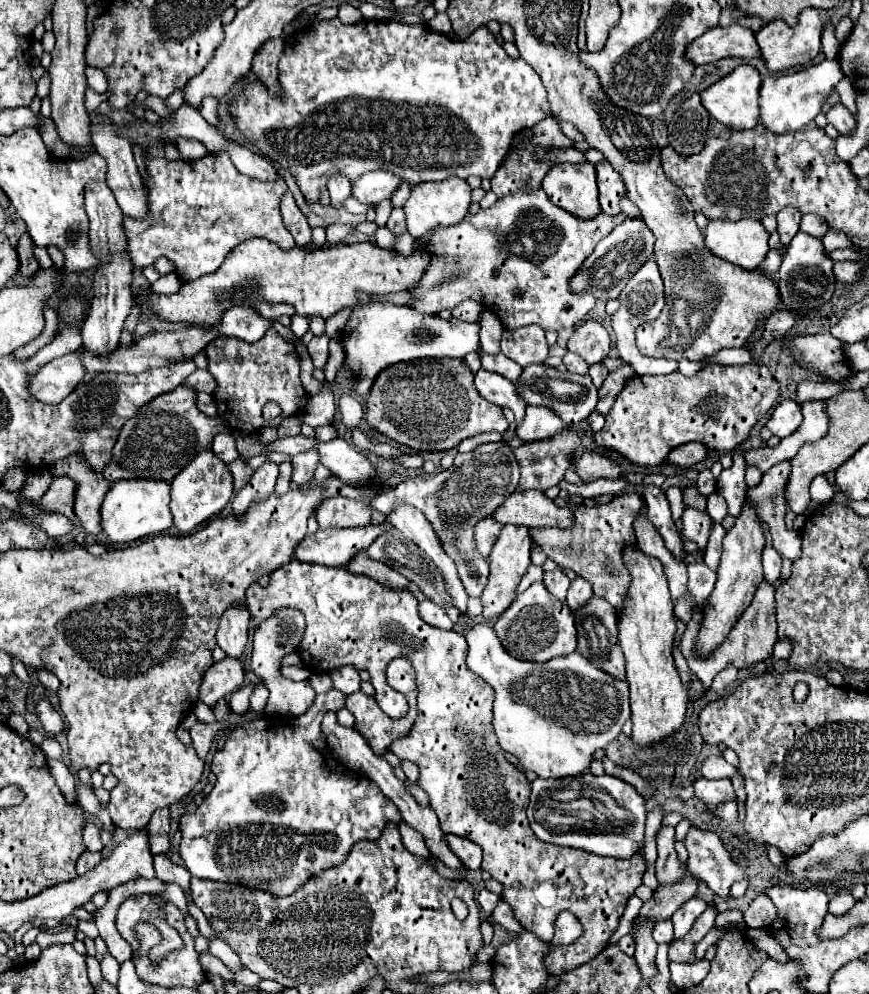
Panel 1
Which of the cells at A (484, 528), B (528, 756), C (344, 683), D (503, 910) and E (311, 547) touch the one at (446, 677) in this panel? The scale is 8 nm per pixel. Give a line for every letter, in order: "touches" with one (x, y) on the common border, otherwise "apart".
A: apart
B: touches (491, 688)
C: touches (344, 666)
D: touches (513, 913)
E: touches (318, 563)

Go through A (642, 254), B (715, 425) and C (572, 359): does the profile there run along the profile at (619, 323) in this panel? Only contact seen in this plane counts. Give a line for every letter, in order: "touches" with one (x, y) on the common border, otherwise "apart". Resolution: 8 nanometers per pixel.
A: touches (632, 276)
B: touches (656, 374)
C: apart

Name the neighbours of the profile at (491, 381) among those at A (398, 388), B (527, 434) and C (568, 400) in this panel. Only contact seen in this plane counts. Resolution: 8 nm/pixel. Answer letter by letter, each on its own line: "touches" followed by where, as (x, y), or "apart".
A: touches (482, 396)
B: touches (523, 417)
C: touches (518, 396)

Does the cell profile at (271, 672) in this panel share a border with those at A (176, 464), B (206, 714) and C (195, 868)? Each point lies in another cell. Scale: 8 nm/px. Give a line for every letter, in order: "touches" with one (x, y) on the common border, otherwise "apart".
A: apart
B: apart
C: touches (279, 714)

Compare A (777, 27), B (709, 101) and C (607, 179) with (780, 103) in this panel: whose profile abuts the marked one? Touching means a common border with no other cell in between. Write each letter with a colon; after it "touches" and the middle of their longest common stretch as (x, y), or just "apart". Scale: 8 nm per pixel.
A: touches (791, 70)
B: touches (758, 100)
C: apart

